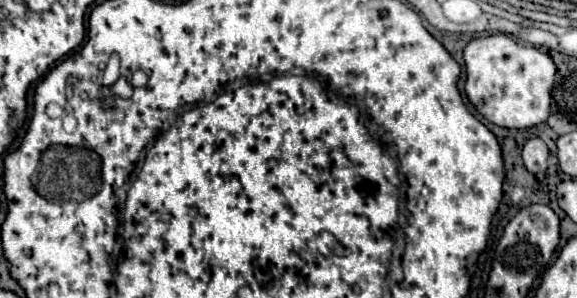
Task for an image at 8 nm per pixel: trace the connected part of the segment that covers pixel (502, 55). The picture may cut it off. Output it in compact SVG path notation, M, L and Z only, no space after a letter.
M489 35L473 39L463 53L467 67L465 93L473 107L491 123L507 129L529 129L547 121L551 113L551 89L555 83L555 63L537 47L521 45L509 35Z

